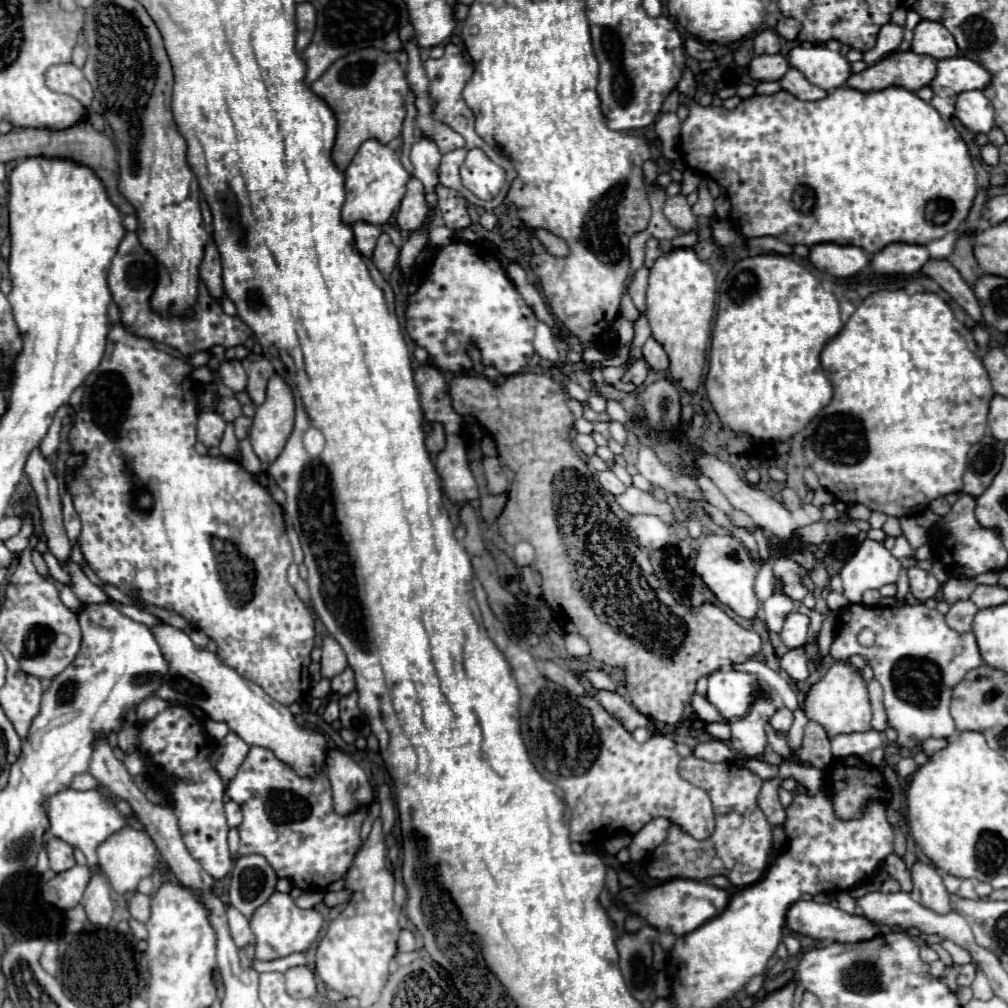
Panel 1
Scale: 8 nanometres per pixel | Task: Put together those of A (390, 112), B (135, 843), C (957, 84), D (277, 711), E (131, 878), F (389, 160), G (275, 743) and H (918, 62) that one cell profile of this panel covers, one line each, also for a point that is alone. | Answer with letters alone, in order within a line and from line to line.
A
B E
C
D G
F
H

